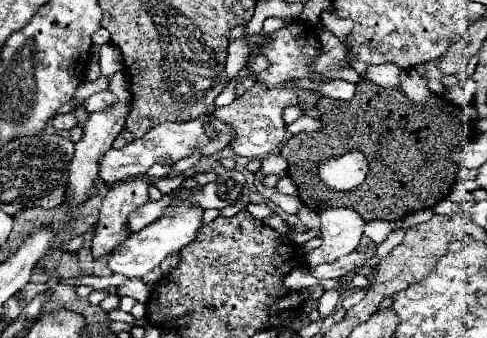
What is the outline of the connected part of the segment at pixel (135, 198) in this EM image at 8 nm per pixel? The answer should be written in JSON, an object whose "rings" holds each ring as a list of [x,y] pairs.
{"rings":[[[146,180],[122,182],[110,188],[100,208],[98,232],[92,238],[92,256],[96,260],[108,256],[132,234],[128,226],[128,216],[130,212],[142,208],[148,200],[150,198]]]}

